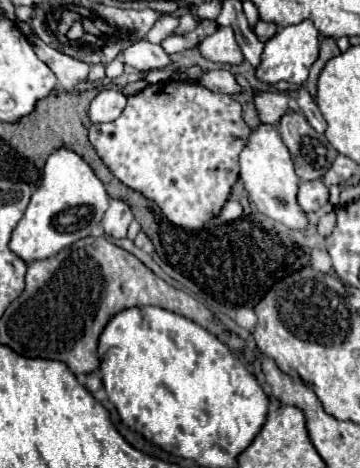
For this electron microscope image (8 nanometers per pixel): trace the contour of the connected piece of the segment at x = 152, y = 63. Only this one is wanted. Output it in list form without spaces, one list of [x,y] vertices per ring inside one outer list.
[[[139,39],[129,47],[125,47],[119,53],[119,59],[141,73],[153,69],[165,69],[169,65],[169,55],[159,45],[153,45],[147,39]]]

